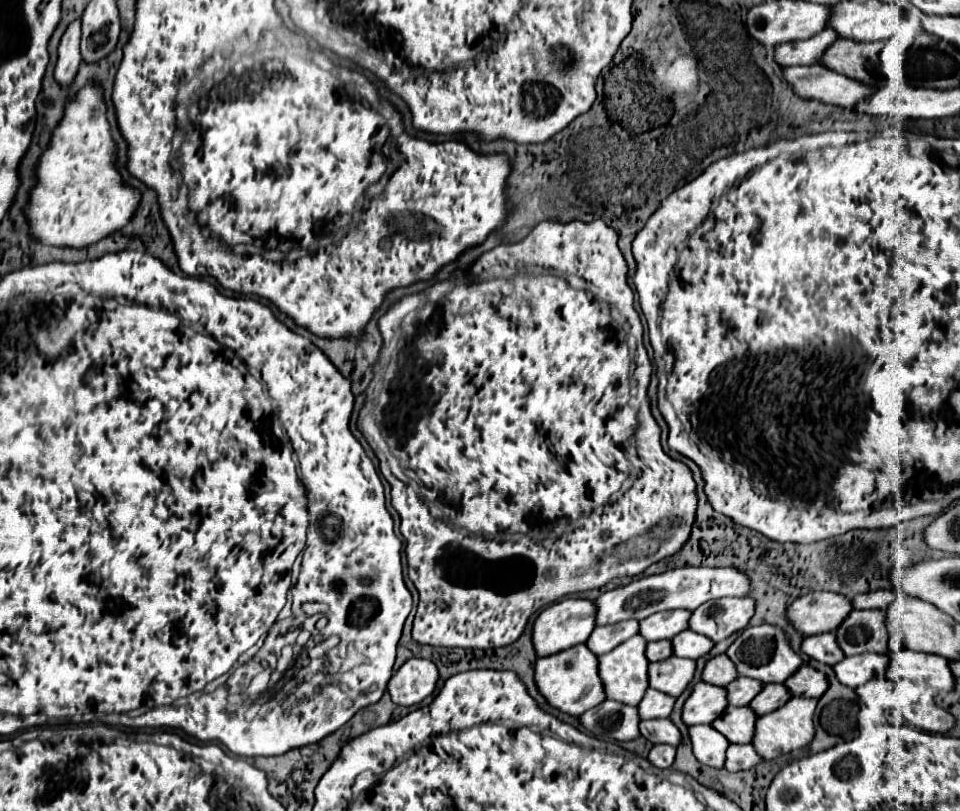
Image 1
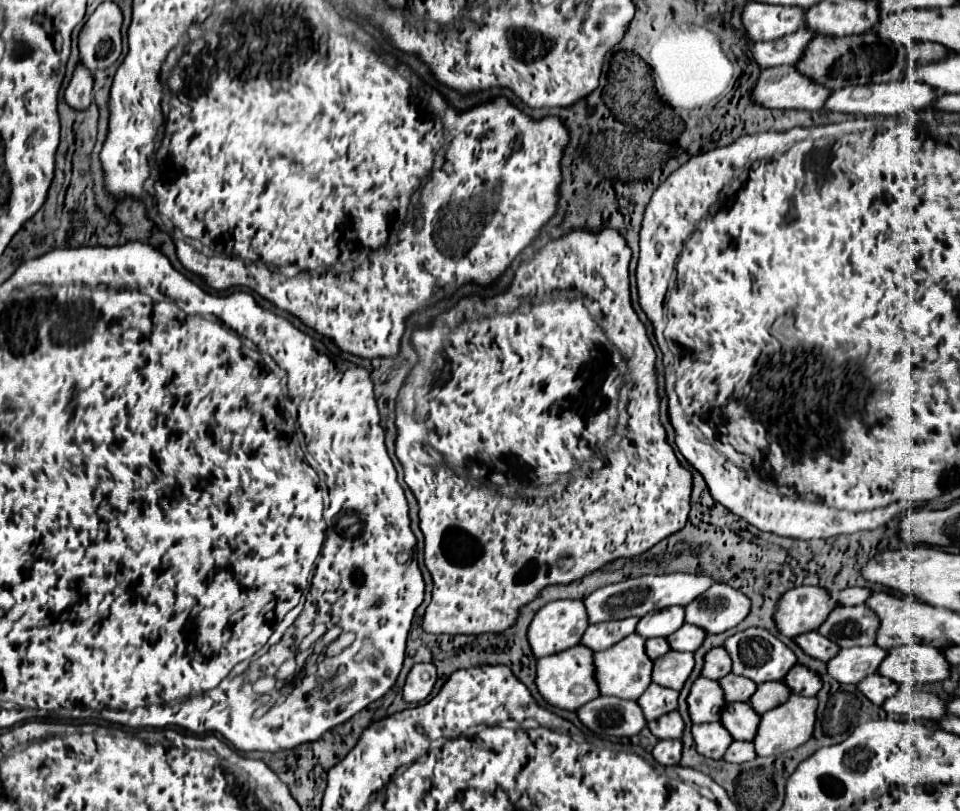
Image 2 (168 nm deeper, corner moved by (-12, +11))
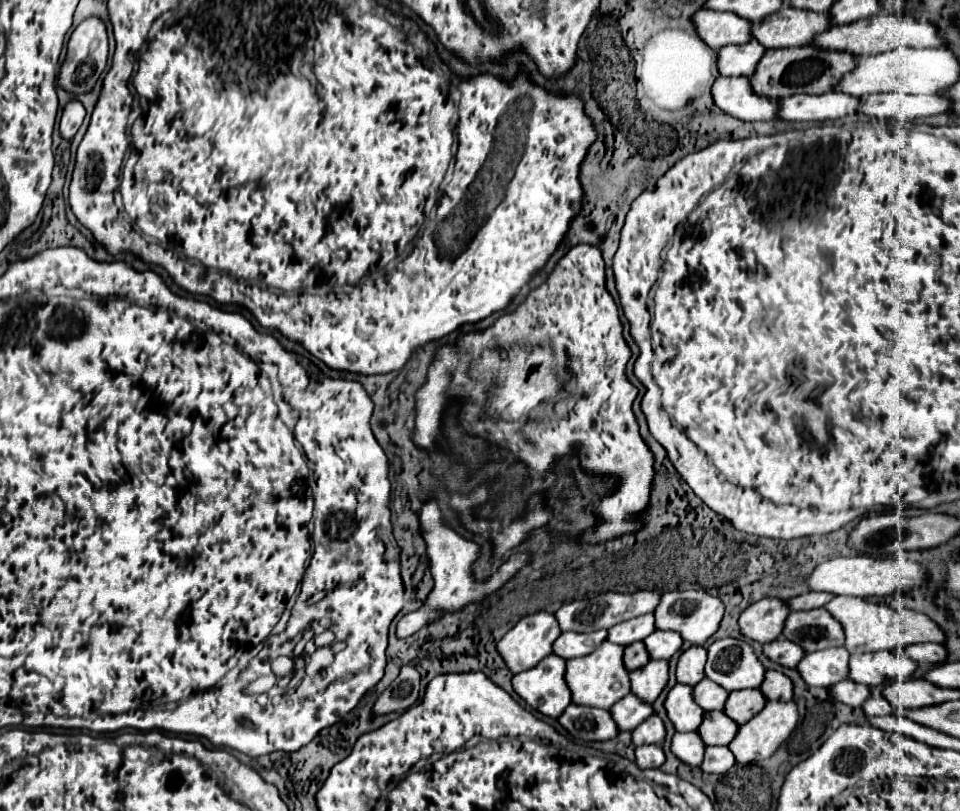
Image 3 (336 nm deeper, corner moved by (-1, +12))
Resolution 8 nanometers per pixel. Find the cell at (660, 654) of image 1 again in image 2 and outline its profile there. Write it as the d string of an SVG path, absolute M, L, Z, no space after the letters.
M649 638L649 640L645 642L645 652L647 652L647 656L649 656L651 660L655 660L655 658L659 658L659 656L663 656L663 654L669 652L669 644L665 642L665 638Z

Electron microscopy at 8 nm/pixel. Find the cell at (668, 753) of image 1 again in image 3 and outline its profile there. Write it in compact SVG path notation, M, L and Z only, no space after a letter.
M642 745L636 749L636 765L640 769L660 767L664 763L664 751L660 745Z

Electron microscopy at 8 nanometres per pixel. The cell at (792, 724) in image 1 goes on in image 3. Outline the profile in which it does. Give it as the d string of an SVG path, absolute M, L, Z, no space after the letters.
M768 701L762 713L758 713L758 717L752 717L746 725L740 725L738 735L734 737L734 741L728 747L734 753L736 761L742 765L750 761L758 761L758 759L766 759L778 749L778 745L782 745L782 741L786 741L786 737L790 737L796 725L798 725L798 707L794 705L794 701L790 703Z

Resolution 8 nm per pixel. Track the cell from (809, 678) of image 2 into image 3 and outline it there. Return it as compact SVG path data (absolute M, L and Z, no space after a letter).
M768 671L760 685L760 691L768 701L792 701L794 685L782 671Z

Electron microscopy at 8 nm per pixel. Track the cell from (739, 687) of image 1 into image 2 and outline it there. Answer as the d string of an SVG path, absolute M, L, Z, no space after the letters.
M727 674L725 678L719 678L717 682L723 690L725 702L747 702L749 694L753 694L753 690L757 688L755 682L749 682L747 678L737 678L735 674Z

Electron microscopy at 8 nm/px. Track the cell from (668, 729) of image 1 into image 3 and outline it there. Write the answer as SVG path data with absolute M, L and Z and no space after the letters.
M656 713L632 731L632 741L636 747L638 745L650 745L650 743L662 743L664 737L666 737L664 721Z

